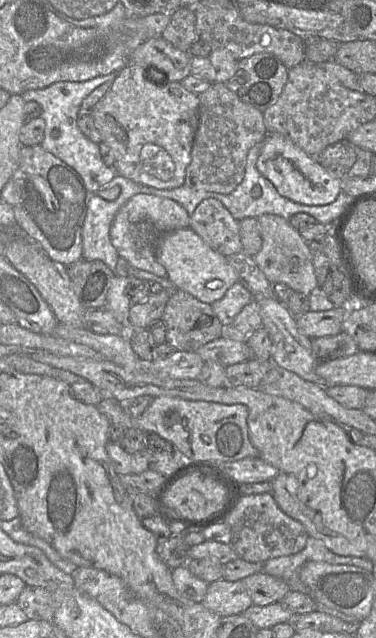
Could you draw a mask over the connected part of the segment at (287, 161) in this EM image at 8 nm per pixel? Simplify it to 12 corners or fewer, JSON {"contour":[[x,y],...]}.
{"contour":[[266,134],[256,167],[281,196],[313,206],[342,191],[314,157]]}

